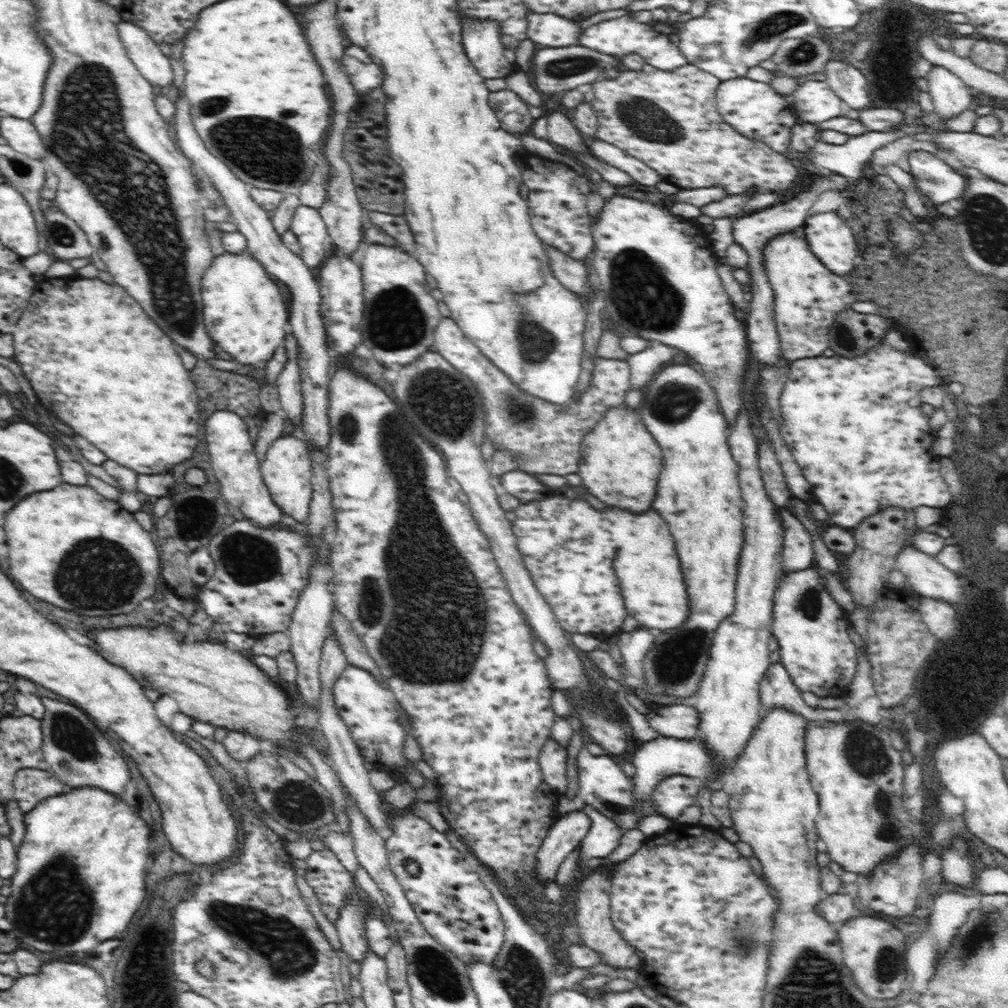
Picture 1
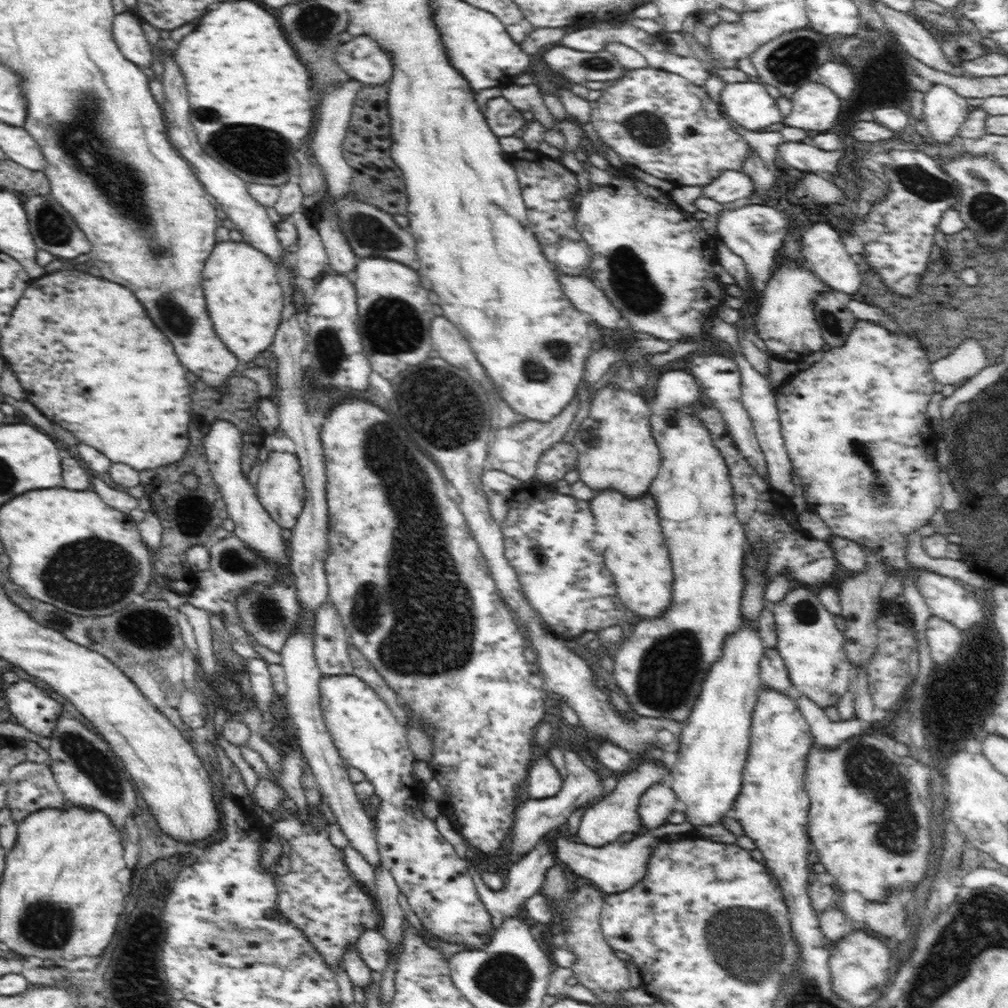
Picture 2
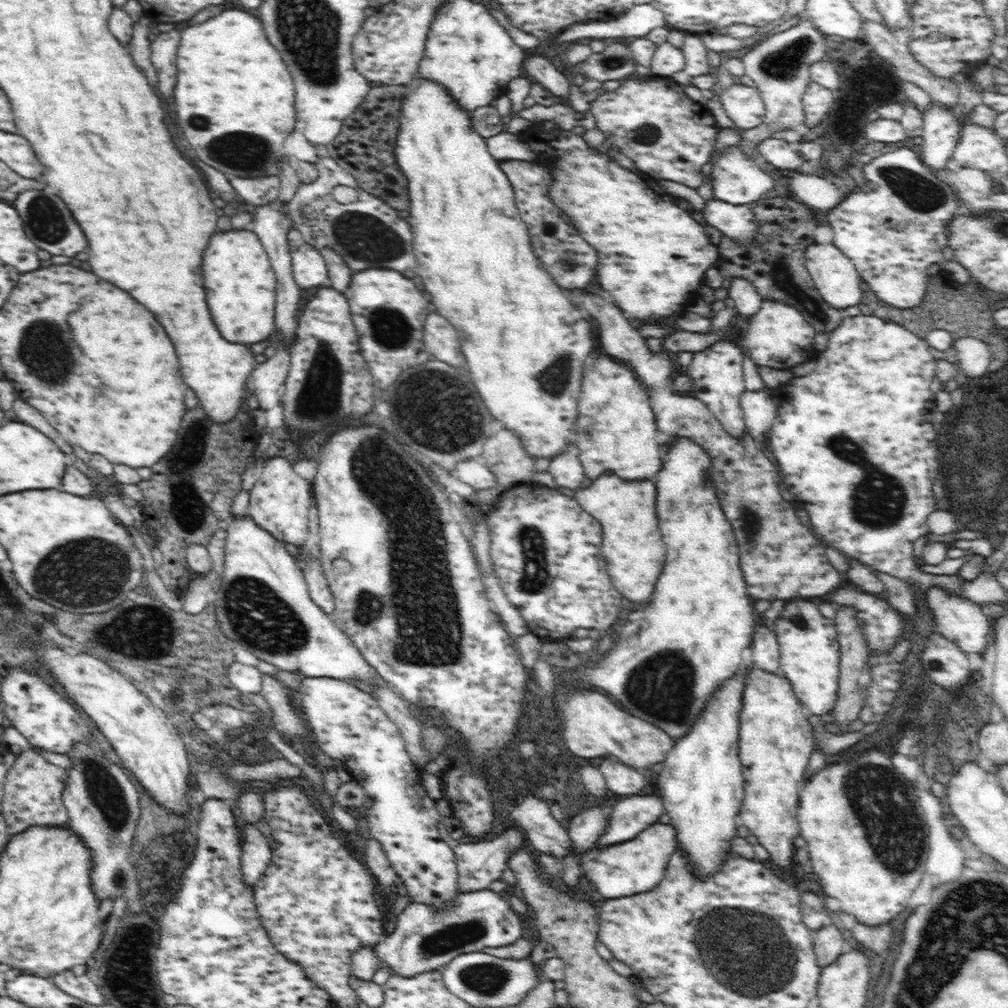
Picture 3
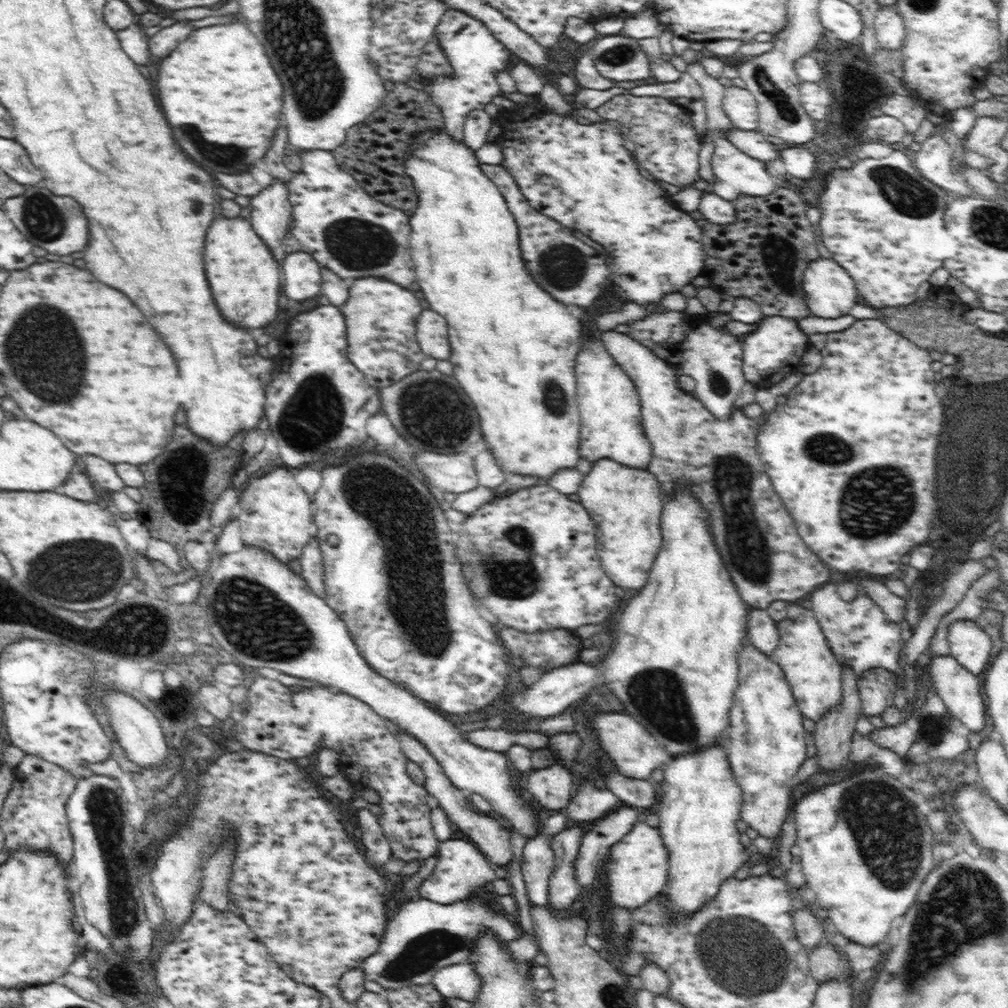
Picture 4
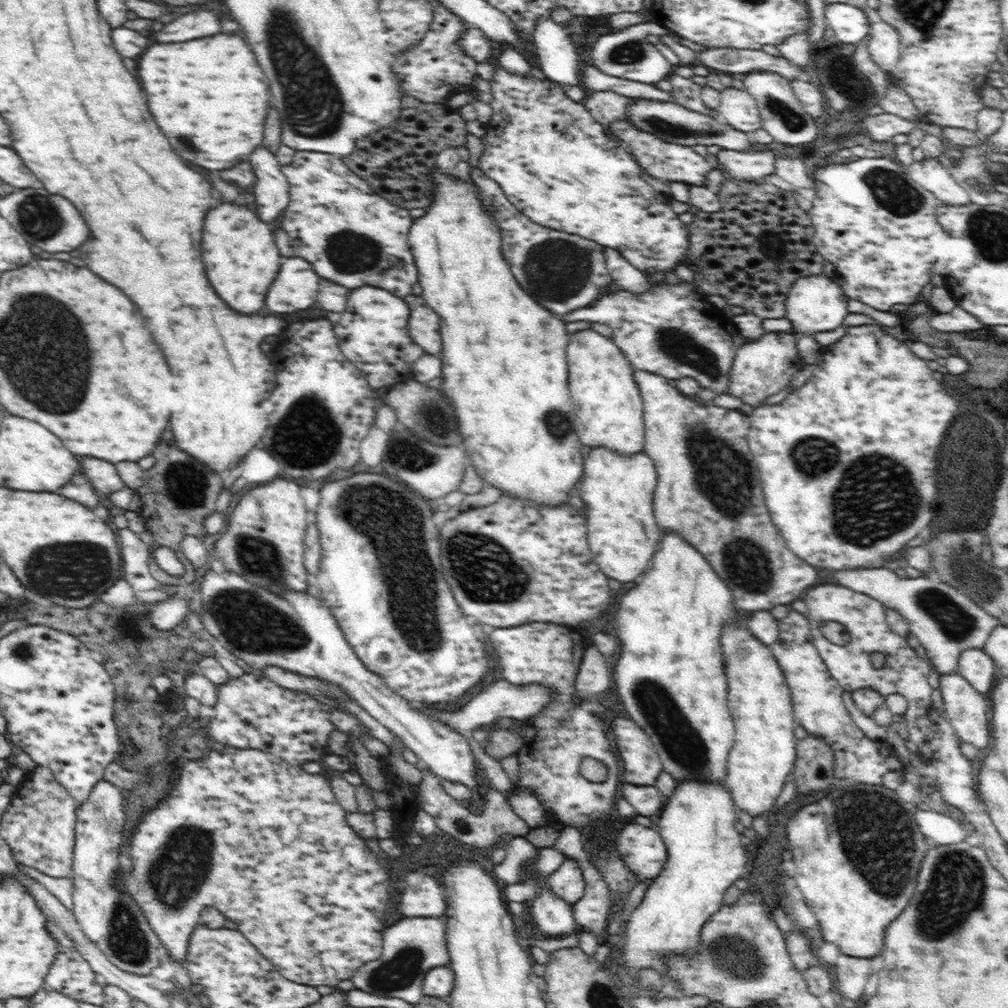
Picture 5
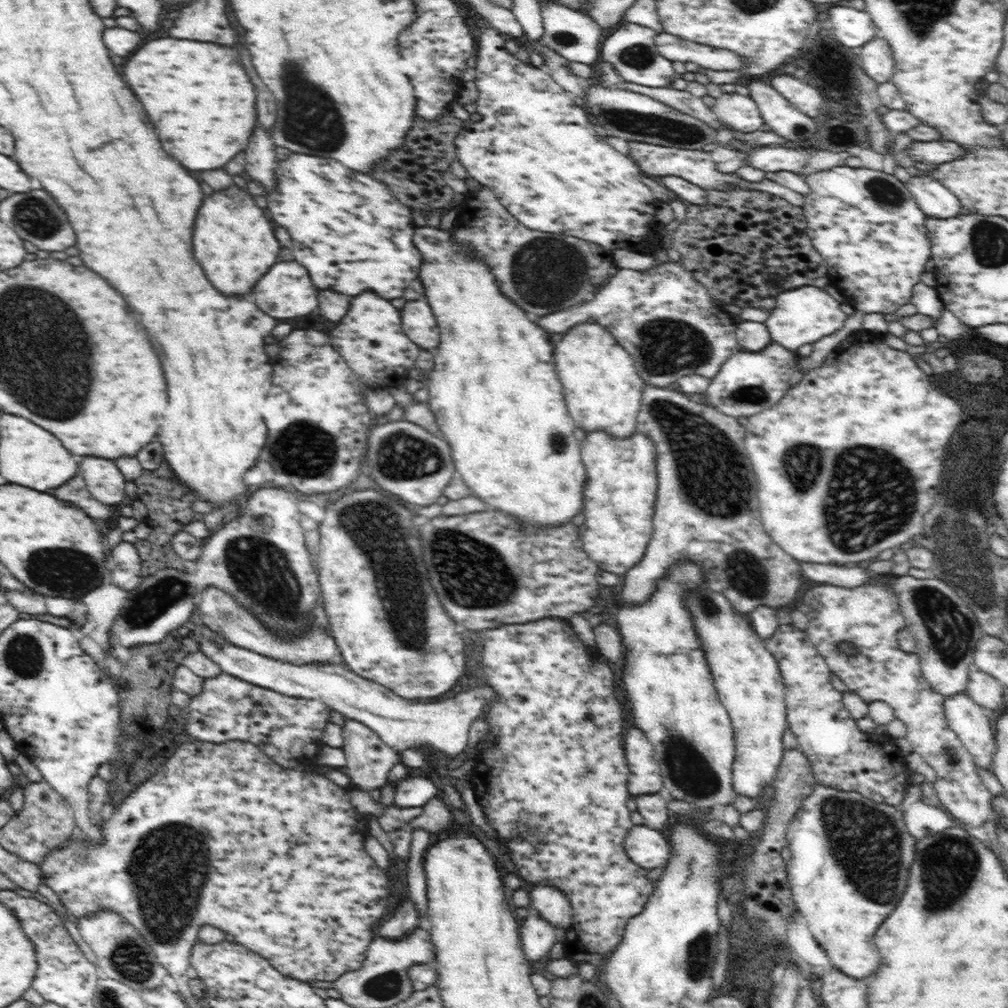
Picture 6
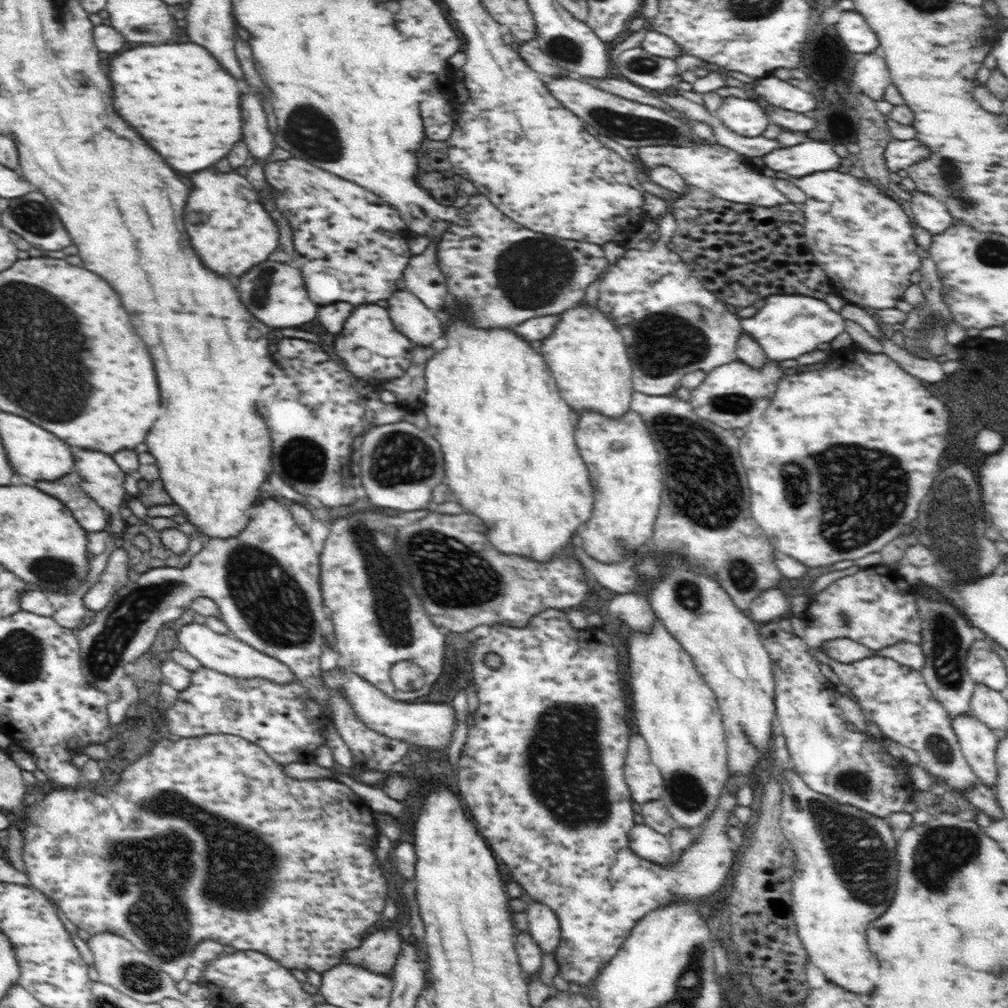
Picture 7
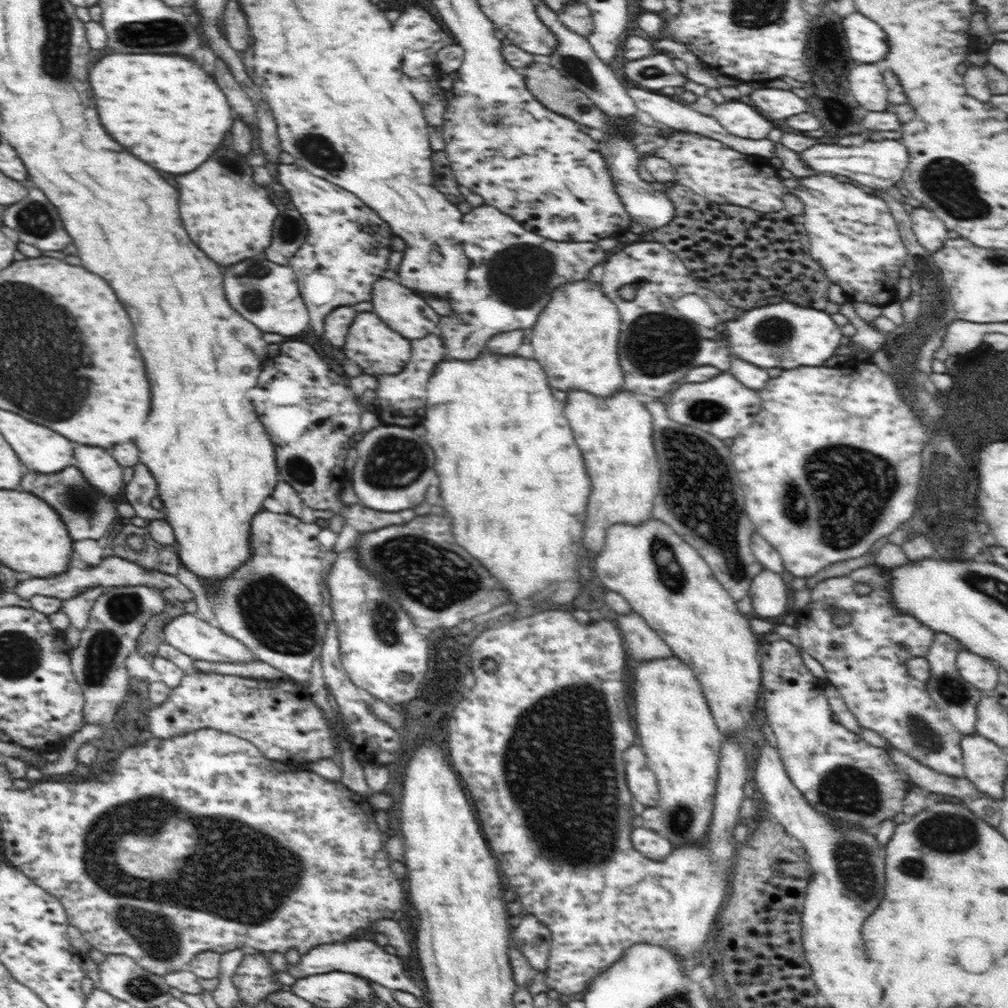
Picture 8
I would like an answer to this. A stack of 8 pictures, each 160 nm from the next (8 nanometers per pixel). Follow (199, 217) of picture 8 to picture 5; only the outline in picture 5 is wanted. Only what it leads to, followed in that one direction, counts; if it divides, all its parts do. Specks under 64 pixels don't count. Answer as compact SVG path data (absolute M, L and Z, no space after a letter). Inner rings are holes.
M224 202L206 214L202 232L202 262L212 288L232 310L242 314L258 314L262 310L266 294L278 274L280 256L273 229L247 206Z

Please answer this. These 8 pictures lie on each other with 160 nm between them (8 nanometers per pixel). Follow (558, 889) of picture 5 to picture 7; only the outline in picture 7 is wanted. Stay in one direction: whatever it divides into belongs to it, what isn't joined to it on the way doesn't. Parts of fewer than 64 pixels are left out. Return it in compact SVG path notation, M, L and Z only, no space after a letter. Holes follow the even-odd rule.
M529 901L527 914L528 928L526 932L536 942L538 948L546 953L556 950L560 942L560 922L552 908L540 904L538 901Z

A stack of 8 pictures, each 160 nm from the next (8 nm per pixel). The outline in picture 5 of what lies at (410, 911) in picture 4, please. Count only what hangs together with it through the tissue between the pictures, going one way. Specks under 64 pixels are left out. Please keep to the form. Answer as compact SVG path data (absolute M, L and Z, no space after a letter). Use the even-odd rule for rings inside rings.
M404 917L383 930L382 940L380 958L360 966L350 980L358 990L379 996L402 998L416 1005L425 995L421 983L428 970L448 965L450 953L446 945L446 919Z

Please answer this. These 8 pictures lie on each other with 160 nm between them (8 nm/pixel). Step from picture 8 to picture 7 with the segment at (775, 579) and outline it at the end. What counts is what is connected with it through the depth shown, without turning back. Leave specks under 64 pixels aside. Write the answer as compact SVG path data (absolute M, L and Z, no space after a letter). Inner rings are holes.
M777 585L758 594L750 606L748 617L758 625L780 620L782 615L790 611L788 597L783 589L784 587Z

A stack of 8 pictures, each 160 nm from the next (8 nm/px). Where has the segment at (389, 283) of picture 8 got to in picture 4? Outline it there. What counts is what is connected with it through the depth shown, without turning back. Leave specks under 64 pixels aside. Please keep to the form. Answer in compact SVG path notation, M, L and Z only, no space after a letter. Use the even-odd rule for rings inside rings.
M424 310L416 322L416 336L420 349L424 354L438 360L450 358L450 342L448 342L448 326L444 318L432 310Z

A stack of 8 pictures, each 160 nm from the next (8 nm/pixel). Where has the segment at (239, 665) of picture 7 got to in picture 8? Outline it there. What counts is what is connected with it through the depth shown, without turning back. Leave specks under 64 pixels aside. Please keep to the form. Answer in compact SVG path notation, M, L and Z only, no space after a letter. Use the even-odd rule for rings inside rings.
M184 614L171 620L163 628L164 642L174 646L187 654L194 660L206 660L206 662L238 662L238 664L248 664L248 662L256 662L255 656L248 647L244 646L243 642L240 642L232 636L228 636L222 629L214 628L210 626L208 622L204 620L198 620L196 616L192 614Z

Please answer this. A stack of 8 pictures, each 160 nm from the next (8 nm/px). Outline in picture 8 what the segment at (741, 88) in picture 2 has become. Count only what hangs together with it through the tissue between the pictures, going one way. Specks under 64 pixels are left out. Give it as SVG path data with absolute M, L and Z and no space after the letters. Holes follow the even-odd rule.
M745 99L717 105L711 114L729 134L738 138L760 140L774 129L772 121L748 105Z

